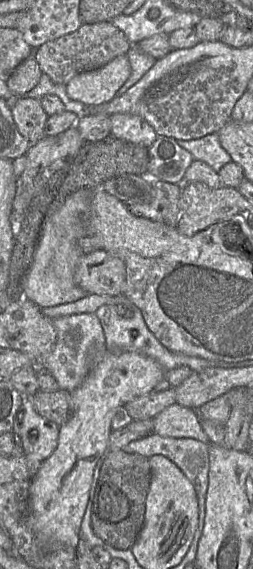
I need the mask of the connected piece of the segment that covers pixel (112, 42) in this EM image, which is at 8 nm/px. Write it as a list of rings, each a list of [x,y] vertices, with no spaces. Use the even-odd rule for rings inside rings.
[[[104,21],[95,24],[83,24],[76,31],[47,41],[37,49],[33,49],[33,57],[40,69],[50,79],[61,85],[66,85],[79,73],[98,69],[120,55],[127,55],[131,43],[124,33],[112,22]]]

